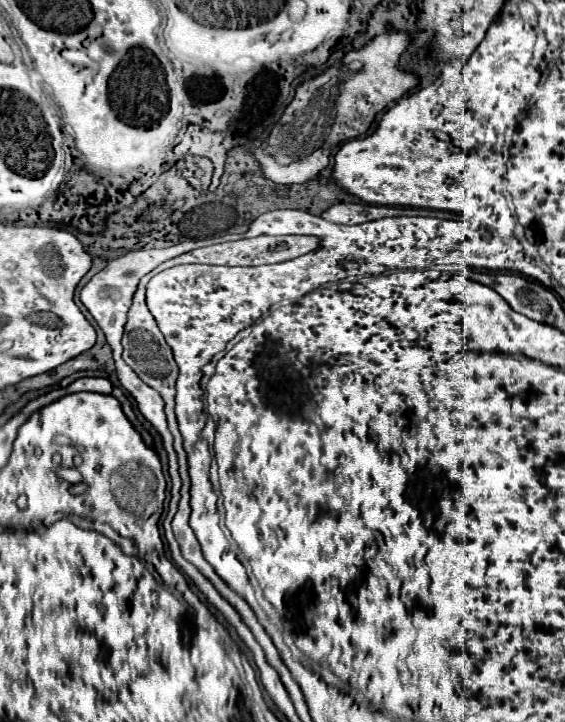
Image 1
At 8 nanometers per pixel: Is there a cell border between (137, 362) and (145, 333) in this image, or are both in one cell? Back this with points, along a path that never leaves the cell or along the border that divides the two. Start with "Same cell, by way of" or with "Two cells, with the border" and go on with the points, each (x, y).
Same cell, by way of (141, 348)

